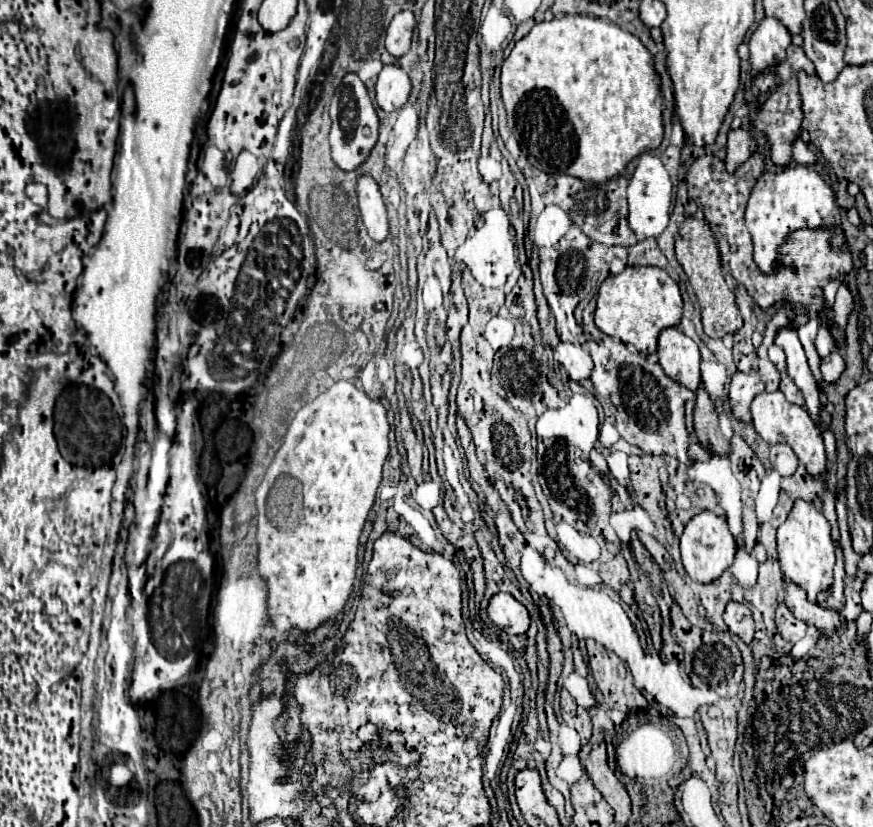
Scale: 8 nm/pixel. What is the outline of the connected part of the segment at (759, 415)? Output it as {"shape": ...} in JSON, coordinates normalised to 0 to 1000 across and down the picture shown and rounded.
{"shape":[[[891,472],[891,474],[873,474],[864,481],[861,491],[861,510],[864,510],[864,518],[866,522],[873,527],[873,532],[877,532],[880,537],[887,537],[887,534],[900,534],[914,551],[914,556],[923,563],[926,573],[928,576],[944,576],[946,573],[946,544],[944,544],[944,532],[942,532],[942,522],[939,518],[930,510],[928,501],[919,493],[919,491],[912,491],[912,489],[905,489],[898,476]]]}

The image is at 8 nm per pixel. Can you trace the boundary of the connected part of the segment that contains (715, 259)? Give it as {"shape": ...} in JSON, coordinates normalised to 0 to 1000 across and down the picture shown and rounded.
{"shape":[[[786,264],[779,273],[779,285],[774,290],[774,312],[779,322],[784,324],[790,346],[795,348],[795,356],[804,372],[804,392],[806,401],[813,409],[827,409],[834,401],[845,401],[850,397],[850,385],[843,370],[841,353],[832,346],[827,322],[825,322],[825,302],[820,295],[820,288],[811,273],[809,266]]]}

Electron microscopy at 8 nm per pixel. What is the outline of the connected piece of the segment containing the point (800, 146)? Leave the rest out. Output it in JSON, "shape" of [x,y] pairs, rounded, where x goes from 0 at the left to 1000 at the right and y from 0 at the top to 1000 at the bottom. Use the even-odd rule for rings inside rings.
{"shape":[[[912,167],[907,172],[907,189],[916,198],[930,198],[930,196],[935,196],[935,189],[926,181],[926,177],[919,172],[919,167]]]}

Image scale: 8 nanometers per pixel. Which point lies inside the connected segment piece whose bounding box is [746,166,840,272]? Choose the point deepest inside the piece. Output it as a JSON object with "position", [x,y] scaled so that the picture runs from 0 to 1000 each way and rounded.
{"position":[911,239]}

